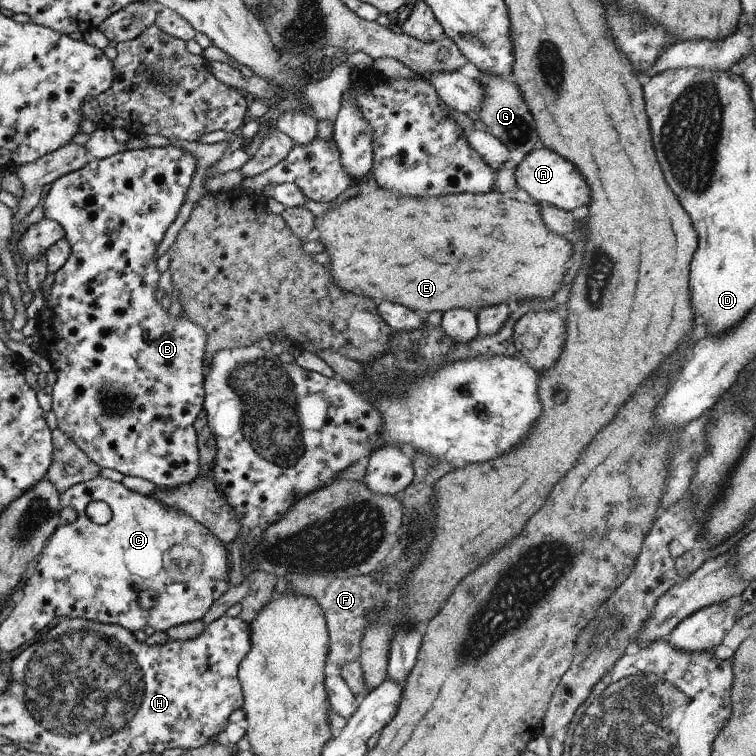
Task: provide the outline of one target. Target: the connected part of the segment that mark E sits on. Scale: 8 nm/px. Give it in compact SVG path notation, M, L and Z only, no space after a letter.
M373 188L369 192L357 193L352 198L345 200L339 206L331 206L325 214L315 220L315 228L312 237L323 244L323 250L329 254L329 264L331 270L331 278L333 284L339 286L345 292L355 295L367 296L373 301L389 300L389 302L399 302L401 306L409 308L409 310L420 312L423 316L433 310L445 312L449 308L491 308L497 304L509 304L511 300L507 298L515 298L515 302L521 302L521 298L549 298L557 286L559 280L565 272L563 264L567 262L567 258L571 256L571 246L567 240L559 238L557 234L543 230L543 220L539 214L537 204L519 202L511 198L503 198L501 193L489 191L483 194L461 193L453 194L453 196L437 196L437 198L409 198L409 196L399 196L399 194L391 194L383 188Z

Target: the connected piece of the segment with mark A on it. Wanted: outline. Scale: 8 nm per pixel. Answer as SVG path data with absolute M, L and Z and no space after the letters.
M546 149L531 150L516 164L514 179L518 188L525 190L530 199L537 204L547 204L563 210L573 210L587 204L587 186L583 178L573 170L569 160L559 158L556 152Z

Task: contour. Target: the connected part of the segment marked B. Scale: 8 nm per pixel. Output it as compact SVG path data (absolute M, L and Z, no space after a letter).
M173 145L163 147L147 147L137 150L126 150L111 156L88 161L83 168L64 174L51 183L51 187L43 198L43 214L63 228L71 252L67 260L54 272L54 280L49 288L42 309L34 316L37 320L36 334L38 344L45 355L45 367L53 373L50 411L56 418L56 428L67 434L83 454L95 462L99 468L111 468L125 476L139 476L149 480L155 487L177 488L195 480L198 474L198 450L193 421L203 406L203 348L205 348L205 332L201 326L189 322L185 316L171 318L169 312L157 302L155 290L159 280L159 270L155 265L155 252L165 234L165 230L177 216L177 211L189 188L191 175L195 173L197 161L190 153Z

